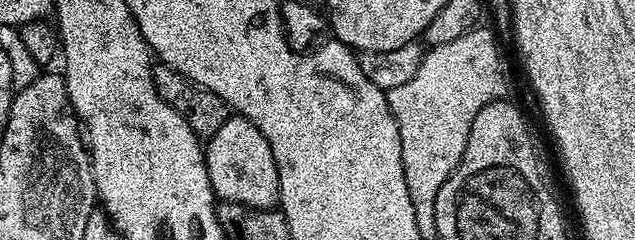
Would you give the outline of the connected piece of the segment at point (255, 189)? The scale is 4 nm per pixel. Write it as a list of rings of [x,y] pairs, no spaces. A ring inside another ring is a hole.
[[[229,116],[226,124],[222,124],[222,128],[207,139],[204,159],[217,199],[237,202],[252,210],[274,210],[279,207],[280,181],[274,152],[266,136],[262,136],[262,132],[258,132],[250,120]]]

